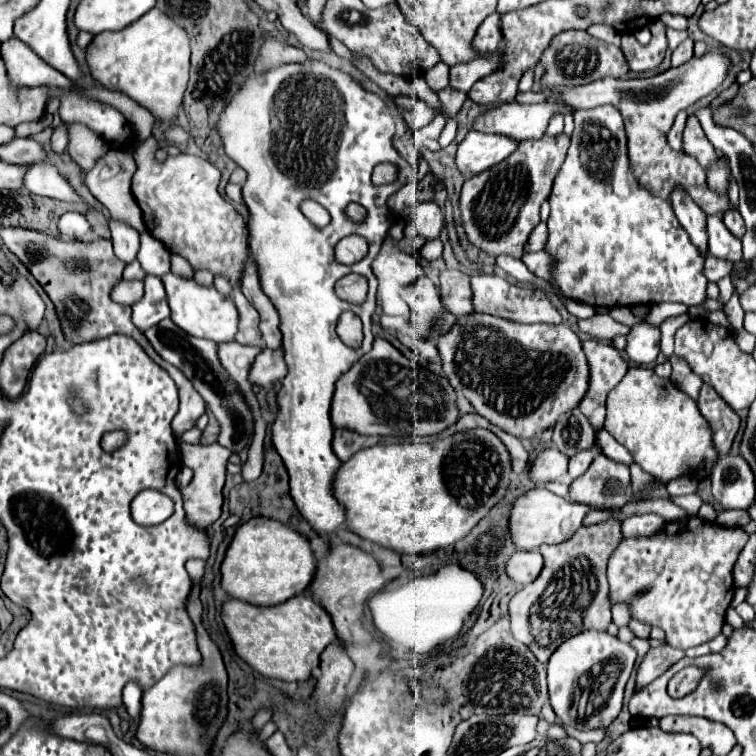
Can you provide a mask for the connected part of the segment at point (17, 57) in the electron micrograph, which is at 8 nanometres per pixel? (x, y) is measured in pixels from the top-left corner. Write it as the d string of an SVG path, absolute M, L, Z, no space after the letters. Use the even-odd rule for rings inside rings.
M9 38L1 44L1 58L7 66L7 76L12 88L33 88L39 85L71 88L69 78L53 66L45 64L27 44L17 38Z

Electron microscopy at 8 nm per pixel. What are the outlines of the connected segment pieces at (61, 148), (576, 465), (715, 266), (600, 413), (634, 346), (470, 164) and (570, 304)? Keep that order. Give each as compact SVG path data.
M59 124L57 128L55 128L55 132L53 132L53 136L51 136L51 150L55 152L55 154L63 154L65 152L65 148L67 148L67 132L65 132L65 124Z
M595 450L593 452L581 452L581 454L577 454L577 456L573 456L571 460L569 460L569 478L571 480L575 480L575 478L579 478L587 468L589 468L589 464L593 462L593 458L595 458Z
M709 256L705 260L705 264L703 264L703 274L705 274L705 278L709 282L719 282L723 276L729 276L731 274L731 268L733 268L733 264Z
M597 340L583 342L589 368L591 368L591 384L585 400L581 400L579 410L587 416L589 424L593 426L595 434L603 428L605 422L605 400L609 390L613 390L627 372L627 362L623 360L621 352L609 344L601 344Z
M637 324L627 334L627 358L637 364L651 364L659 356L659 328L649 324Z
M471 130L457 150L457 168L465 178L471 178L511 156L519 142L503 134L485 134Z
M563 298L563 304L565 304L565 308L573 314L573 316L577 316L577 318L589 318L589 316L593 316L595 314L595 308L593 306L589 306L589 304L583 304L583 302L575 302L575 300L571 300L571 298Z

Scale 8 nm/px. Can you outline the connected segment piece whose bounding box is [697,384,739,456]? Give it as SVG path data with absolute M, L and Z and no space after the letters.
M703 384L699 398L697 398L697 406L699 406L699 412L705 416L705 420L711 426L715 450L721 456L725 456L739 430L737 414L717 396L717 392L709 384Z

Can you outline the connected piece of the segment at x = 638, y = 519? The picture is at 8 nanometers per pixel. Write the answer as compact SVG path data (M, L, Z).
M645 514L645 516L629 516L625 518L625 536L651 536L659 532L659 526L663 526L665 520L655 514Z

